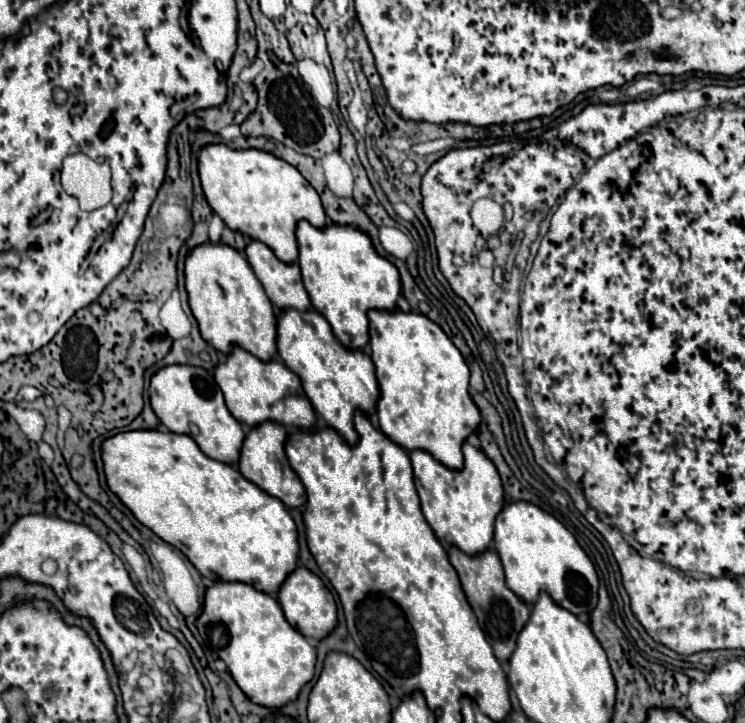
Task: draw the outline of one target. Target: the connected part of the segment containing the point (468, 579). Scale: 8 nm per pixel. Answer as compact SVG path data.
M451 548L449 550L449 560L453 564L453 568L459 574L461 586L465 590L465 596L471 604L471 608L475 608L475 616L479 620L479 626L487 638L487 642L491 644L497 660L501 664L505 664L511 658L511 652L515 650L517 644L517 636L523 630L523 624L527 624L527 616L529 616L529 606L523 604L523 600L519 600L505 584L505 576L503 576L503 566L501 560L497 556L495 550L487 550L479 556L467 556L463 554L459 548Z

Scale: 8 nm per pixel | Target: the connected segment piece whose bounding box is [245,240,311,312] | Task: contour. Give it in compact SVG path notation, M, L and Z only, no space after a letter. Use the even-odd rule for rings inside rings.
M255 240L247 244L245 256L275 308L295 308L299 312L311 308L311 300L303 286L301 270L297 264L281 262L271 252L271 248L267 248L267 244Z

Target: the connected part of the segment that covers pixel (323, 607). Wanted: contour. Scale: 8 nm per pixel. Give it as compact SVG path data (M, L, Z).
M297 568L295 572L291 572L287 576L287 580L283 582L283 586L277 594L277 600L285 612L287 622L311 640L319 642L319 640L327 638L337 626L337 604L335 604L333 594L323 584L323 580L319 576L315 576L313 572L309 572L307 568Z

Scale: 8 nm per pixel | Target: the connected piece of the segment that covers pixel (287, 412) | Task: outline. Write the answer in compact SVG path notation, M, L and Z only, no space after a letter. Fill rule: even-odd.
M235 346L227 360L215 368L215 382L225 396L229 412L249 428L263 424L263 420L275 420L277 424L283 424L287 428L315 428L317 416L301 388L297 374L293 374L285 364L277 360L263 362L247 350Z

